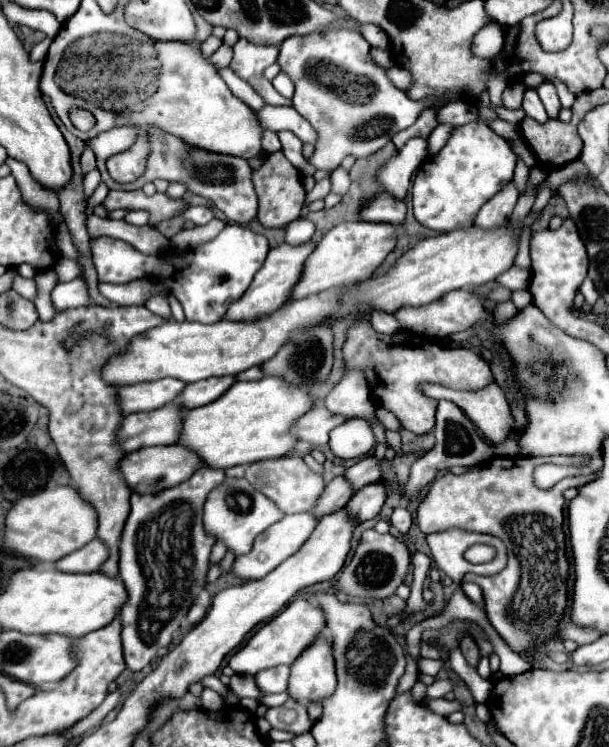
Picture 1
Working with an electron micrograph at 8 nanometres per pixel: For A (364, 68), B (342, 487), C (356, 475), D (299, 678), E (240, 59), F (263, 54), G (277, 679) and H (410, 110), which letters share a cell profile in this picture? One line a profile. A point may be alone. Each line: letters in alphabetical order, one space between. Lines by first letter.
A H
B
C
D
E F
G

